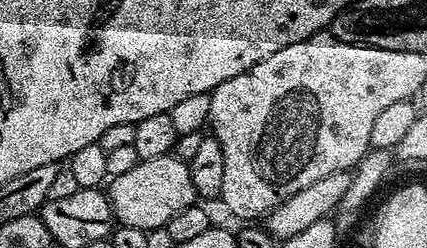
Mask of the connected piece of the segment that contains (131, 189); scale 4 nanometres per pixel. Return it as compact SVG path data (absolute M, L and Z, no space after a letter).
M175 153L157 156L154 160L140 160L134 168L130 168L130 172L111 179L106 193L113 219L119 225L146 231L167 226L174 216L178 216L178 212L182 212L182 208L193 205L198 198L194 180L190 180L188 163L178 160Z

